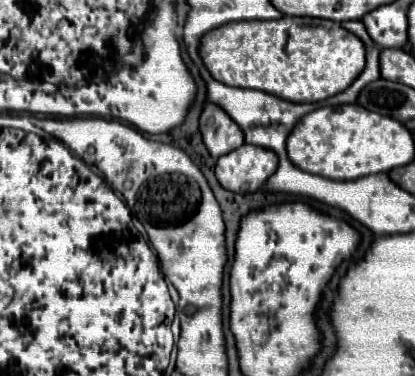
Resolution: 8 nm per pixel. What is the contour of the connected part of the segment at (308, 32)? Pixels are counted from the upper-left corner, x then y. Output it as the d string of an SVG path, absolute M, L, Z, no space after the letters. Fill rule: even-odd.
M282 17L276 21L234 21L222 25L202 37L200 55L212 77L222 81L224 85L260 89L298 103L316 103L346 91L346 87L350 87L366 67L364 43L354 33L346 31L340 23L312 17Z

